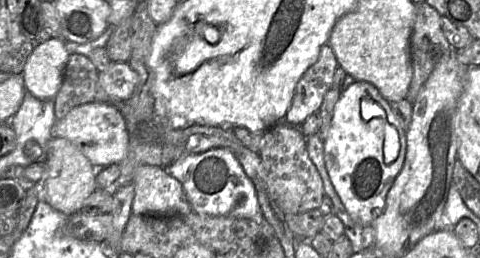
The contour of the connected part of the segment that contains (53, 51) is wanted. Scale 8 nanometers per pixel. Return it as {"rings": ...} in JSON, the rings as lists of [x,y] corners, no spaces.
{"rings":[[[51,37],[36,45],[21,73],[26,91],[40,100],[54,100],[69,56],[63,39]]]}

